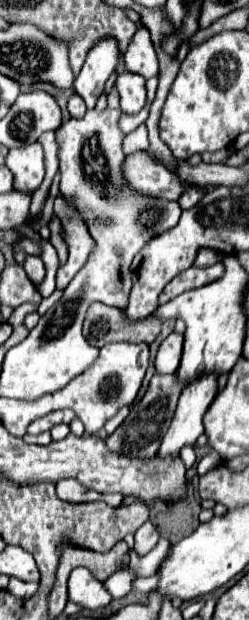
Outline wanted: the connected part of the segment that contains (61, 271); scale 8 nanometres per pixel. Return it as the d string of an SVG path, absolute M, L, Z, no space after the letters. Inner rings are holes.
M60 197L54 201L54 215L62 221L66 243L68 243L68 249L70 249L68 261L62 267L58 267L58 273L56 273L56 287L66 289L70 279L90 259L92 251L96 249L96 243L94 243L92 235L88 233L88 229L84 227L84 223L78 223L78 219L68 219L66 221L66 211L62 211L62 199Z

